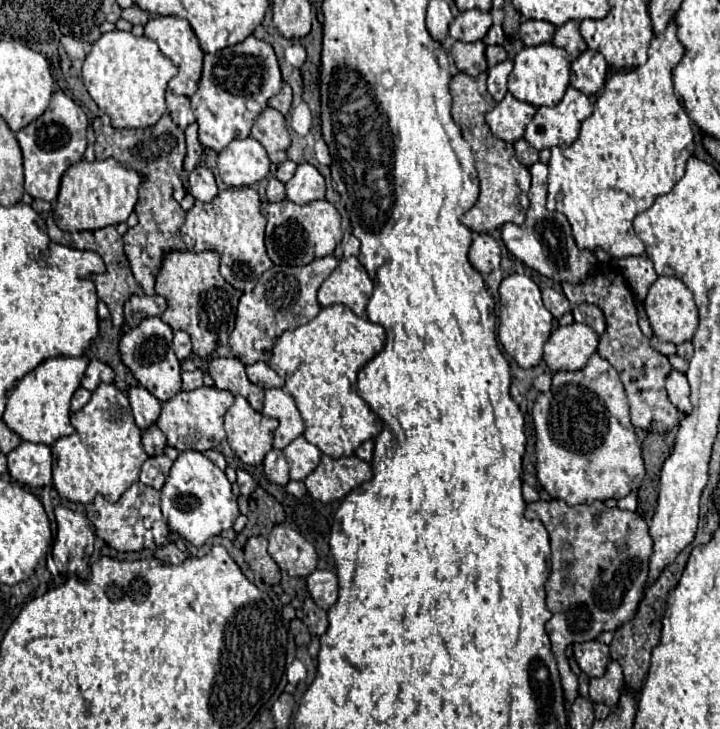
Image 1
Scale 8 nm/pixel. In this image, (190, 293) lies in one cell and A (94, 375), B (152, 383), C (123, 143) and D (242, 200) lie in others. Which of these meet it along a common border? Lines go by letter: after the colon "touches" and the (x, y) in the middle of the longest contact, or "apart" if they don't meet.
A: apart
B: touches (166, 323)
C: touches (160, 264)
D: touches (219, 266)

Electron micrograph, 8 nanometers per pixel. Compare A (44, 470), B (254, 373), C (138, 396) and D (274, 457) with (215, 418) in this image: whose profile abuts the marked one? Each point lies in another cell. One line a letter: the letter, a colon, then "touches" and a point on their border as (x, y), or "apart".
A: apart
B: apart
C: touches (159, 412)
D: apart

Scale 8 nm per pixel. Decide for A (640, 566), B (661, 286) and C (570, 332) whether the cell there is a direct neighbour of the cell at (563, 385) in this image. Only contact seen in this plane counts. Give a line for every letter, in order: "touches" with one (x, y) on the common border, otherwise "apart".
A: touches (577, 504)
B: apart
C: touches (579, 368)

